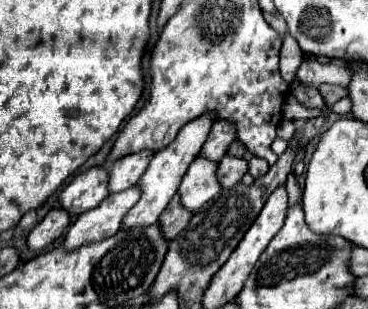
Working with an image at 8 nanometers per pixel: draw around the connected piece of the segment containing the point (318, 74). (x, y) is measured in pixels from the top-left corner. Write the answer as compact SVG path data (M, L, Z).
M318 60L306 62L306 70L296 72L296 80L308 86L322 86L322 84L340 84L348 86L352 80L352 72L346 66L336 66L336 64L320 64Z

